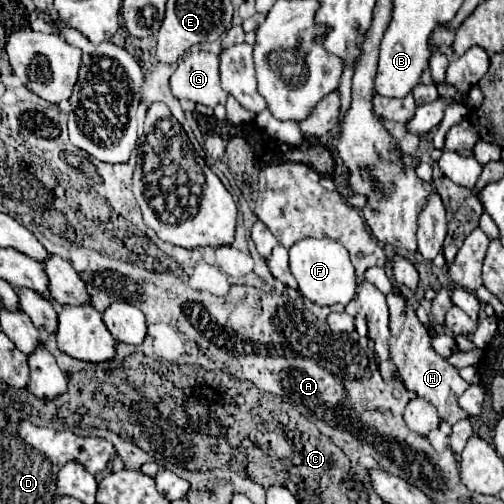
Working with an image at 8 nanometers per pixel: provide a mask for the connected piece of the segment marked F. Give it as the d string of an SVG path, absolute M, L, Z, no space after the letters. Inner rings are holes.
M304 239L304 241L296 241L296 245L290 247L290 271L298 281L298 291L310 299L312 303L320 305L320 307L332 307L336 303L346 305L354 295L356 295L356 275L354 275L354 265L348 257L348 251L332 241L332 239Z

